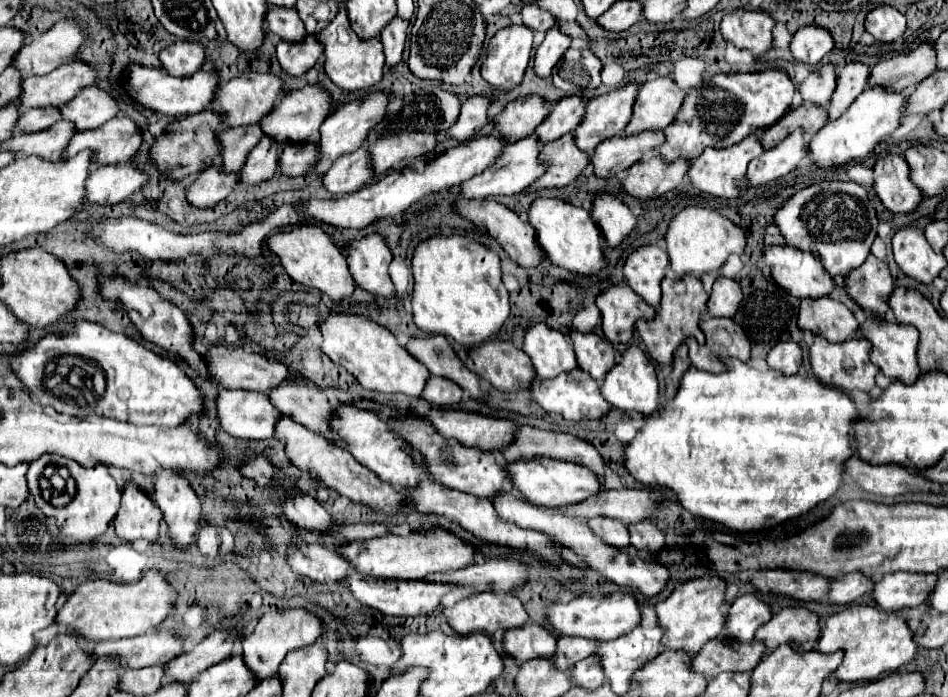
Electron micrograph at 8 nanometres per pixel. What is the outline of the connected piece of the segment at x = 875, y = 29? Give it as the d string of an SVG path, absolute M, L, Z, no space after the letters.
M879 5L875 7L867 19L865 19L865 29L875 37L879 43L893 43L905 33L905 15L901 15L897 9L889 5Z

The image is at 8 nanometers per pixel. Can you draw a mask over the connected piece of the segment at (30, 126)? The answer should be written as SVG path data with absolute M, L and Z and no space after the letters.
M43 107L43 109L23 109L21 119L17 121L17 129L23 133L37 133L51 127L55 121L61 119L59 109Z

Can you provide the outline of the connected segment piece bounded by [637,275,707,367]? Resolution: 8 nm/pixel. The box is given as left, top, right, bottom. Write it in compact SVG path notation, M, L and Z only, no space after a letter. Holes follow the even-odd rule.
M685 275L685 279L679 279L673 289L665 289L661 305L657 307L657 317L653 321L637 321L637 331L645 343L651 359L657 361L659 365L671 367L673 353L687 337L695 337L699 343L705 343L703 331L699 329L699 321L705 311L707 311L707 293L697 277ZM679 285L683 287L681 291L677 291Z

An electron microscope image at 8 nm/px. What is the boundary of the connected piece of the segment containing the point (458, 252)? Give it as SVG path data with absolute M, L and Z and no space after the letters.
M461 235L431 237L415 249L411 267L415 277L415 289L411 295L413 319L421 331L429 335L447 335L465 347L475 347L485 343L491 335L497 335L501 325L507 321L511 311L509 293L501 281L501 259L495 251Z

